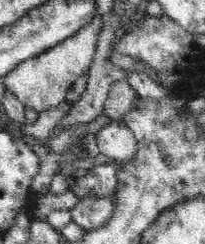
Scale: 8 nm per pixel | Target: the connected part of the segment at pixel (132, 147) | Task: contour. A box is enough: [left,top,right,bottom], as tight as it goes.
[96,122,138,163]

